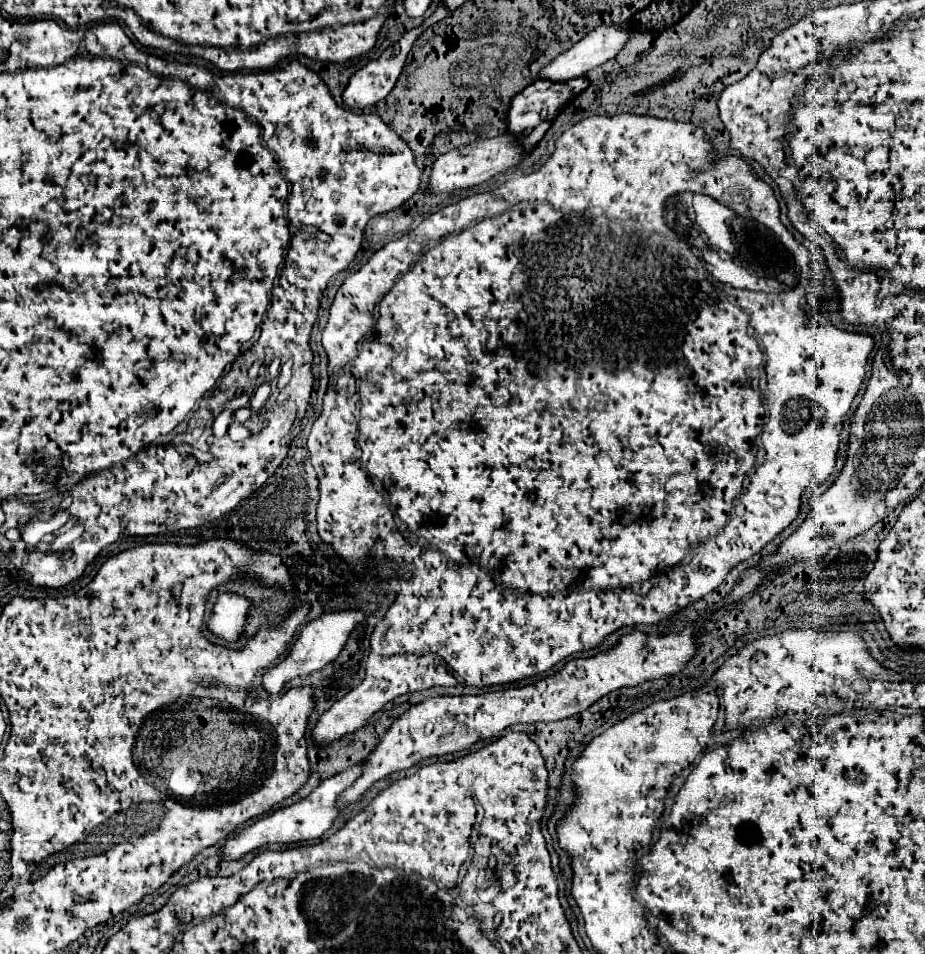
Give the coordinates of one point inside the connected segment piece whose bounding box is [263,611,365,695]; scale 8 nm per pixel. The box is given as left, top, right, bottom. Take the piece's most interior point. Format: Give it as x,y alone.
321,641

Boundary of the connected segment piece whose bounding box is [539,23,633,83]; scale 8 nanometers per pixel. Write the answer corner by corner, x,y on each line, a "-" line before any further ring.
623,23
621,27
597,27
571,49
559,53
549,65
545,65
539,71
539,77
553,83
583,77
587,71
615,57
631,31
633,29
629,29
629,23

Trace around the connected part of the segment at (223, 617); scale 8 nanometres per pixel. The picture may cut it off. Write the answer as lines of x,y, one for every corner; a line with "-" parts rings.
219,595
207,627
225,641
235,641
243,631
247,607
249,601
239,595

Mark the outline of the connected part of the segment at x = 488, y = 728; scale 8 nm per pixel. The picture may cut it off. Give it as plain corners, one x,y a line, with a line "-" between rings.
693,625
677,635
651,637
639,631
623,635
619,645
607,653
599,653
591,659
573,659
553,677
541,679
533,685
523,685
519,689
499,689
487,691
481,695
463,695
463,697
435,697
425,699
423,703
405,711
381,739
377,749
365,761
365,773
349,787
339,803
349,807
355,803
375,781
383,779
389,773
403,771
421,759
447,755
463,751
477,741
499,735
503,729
519,723
549,723
573,717
593,705
599,697
619,689
635,687
649,679
659,679
665,675
679,673
685,663
695,655

